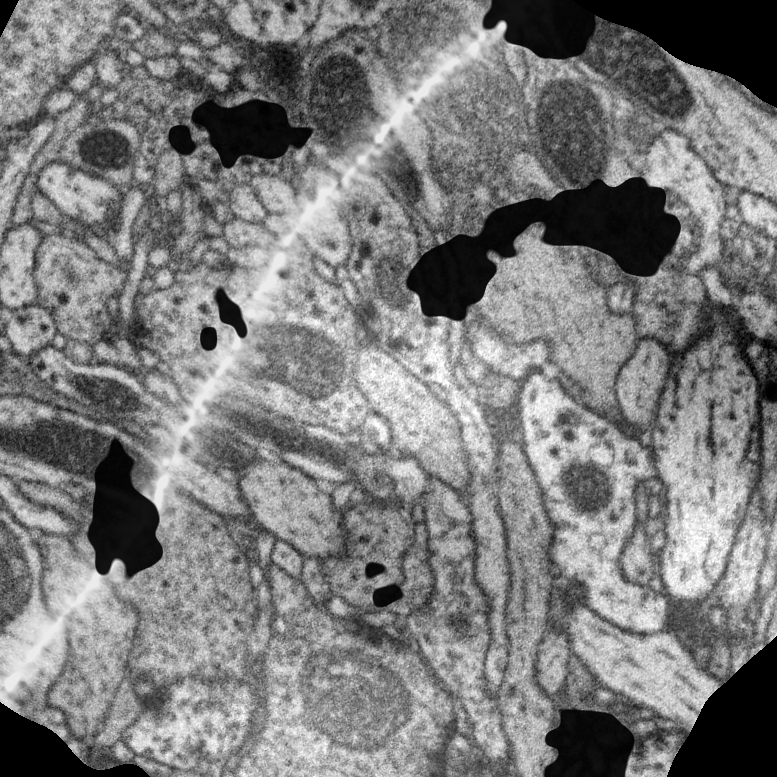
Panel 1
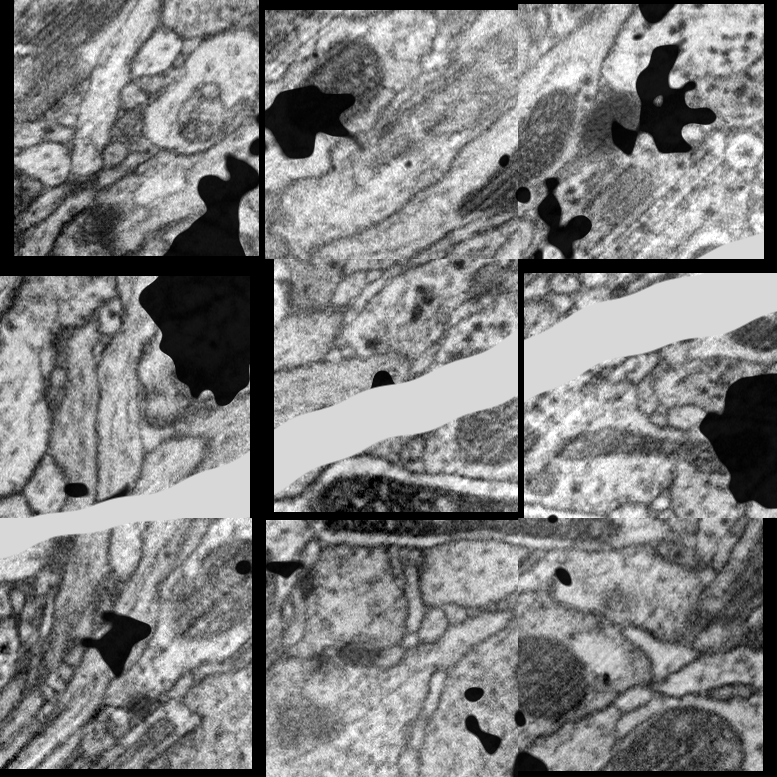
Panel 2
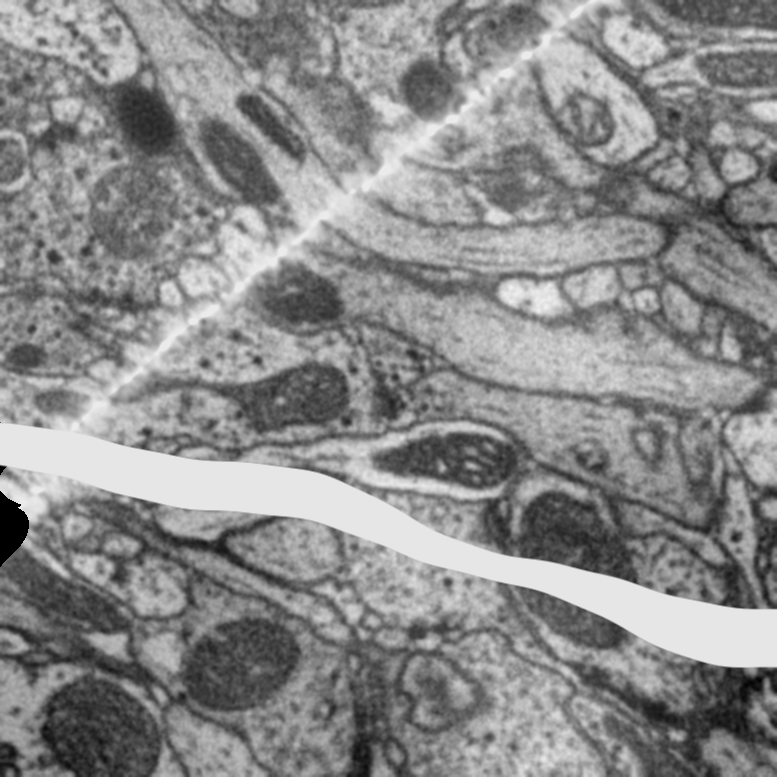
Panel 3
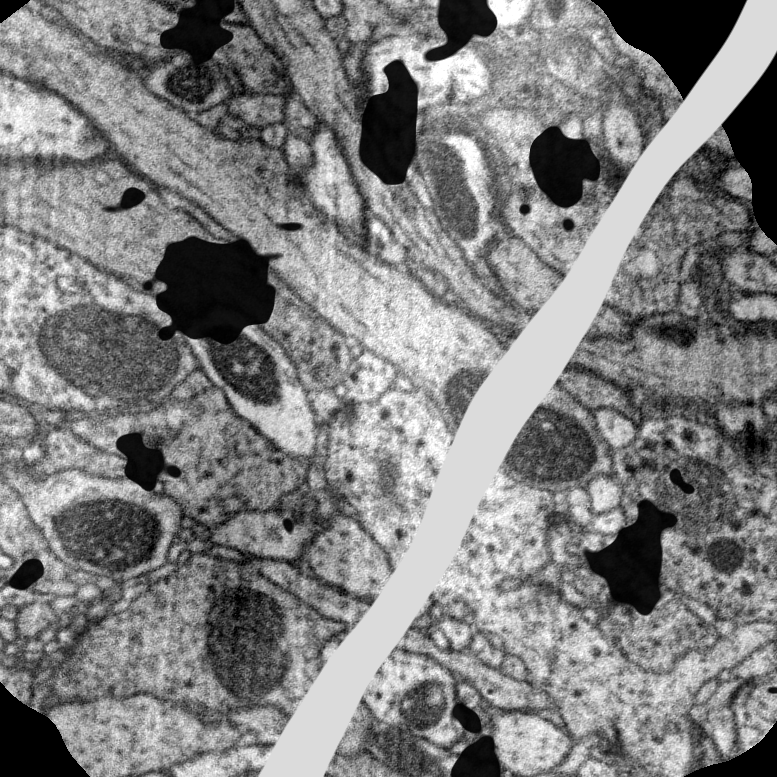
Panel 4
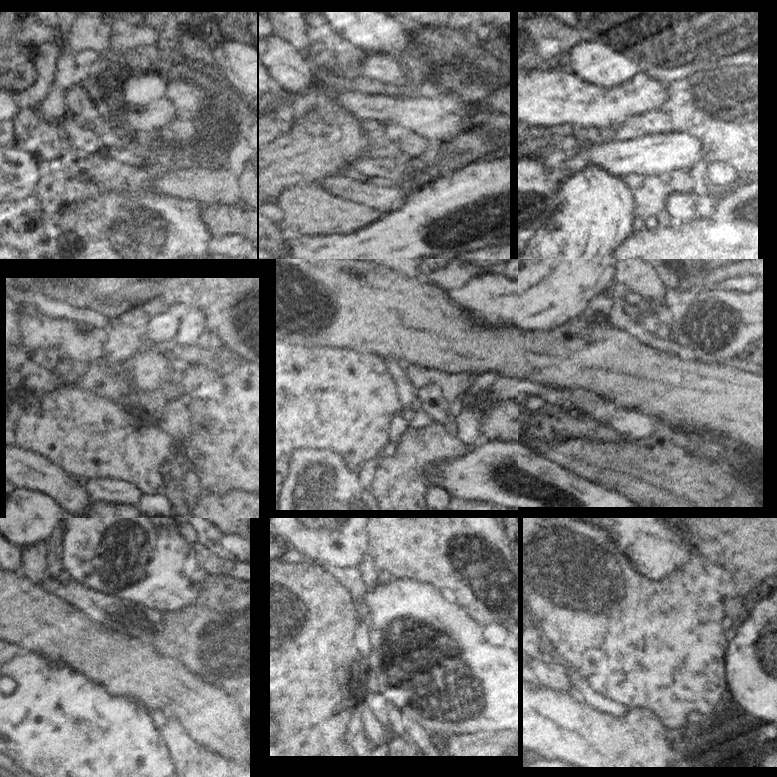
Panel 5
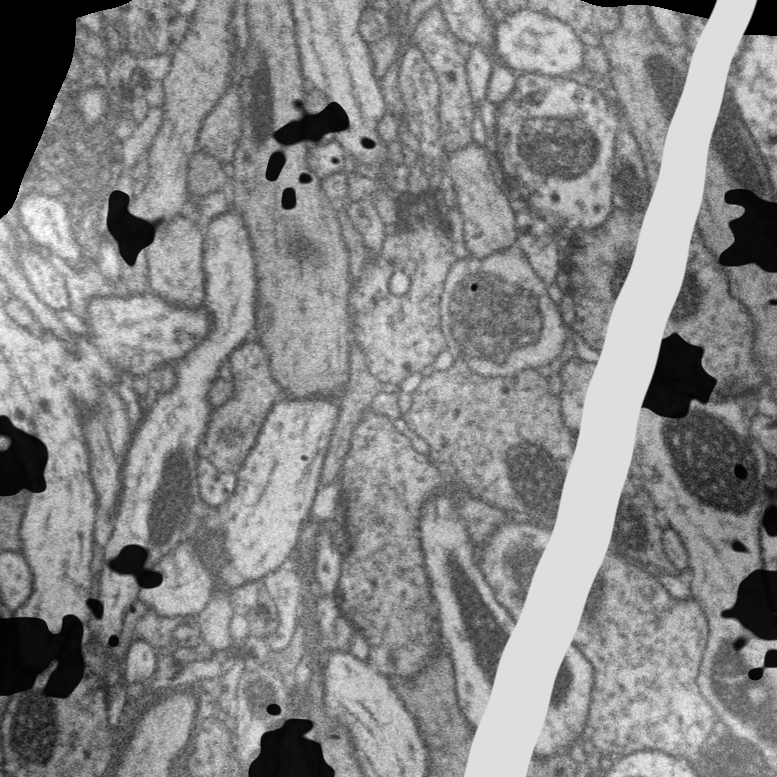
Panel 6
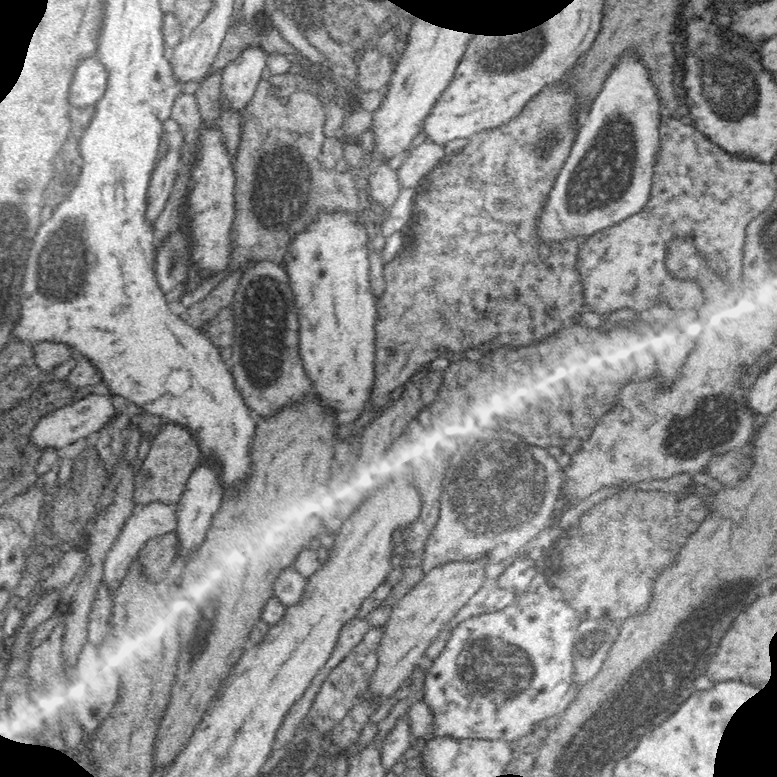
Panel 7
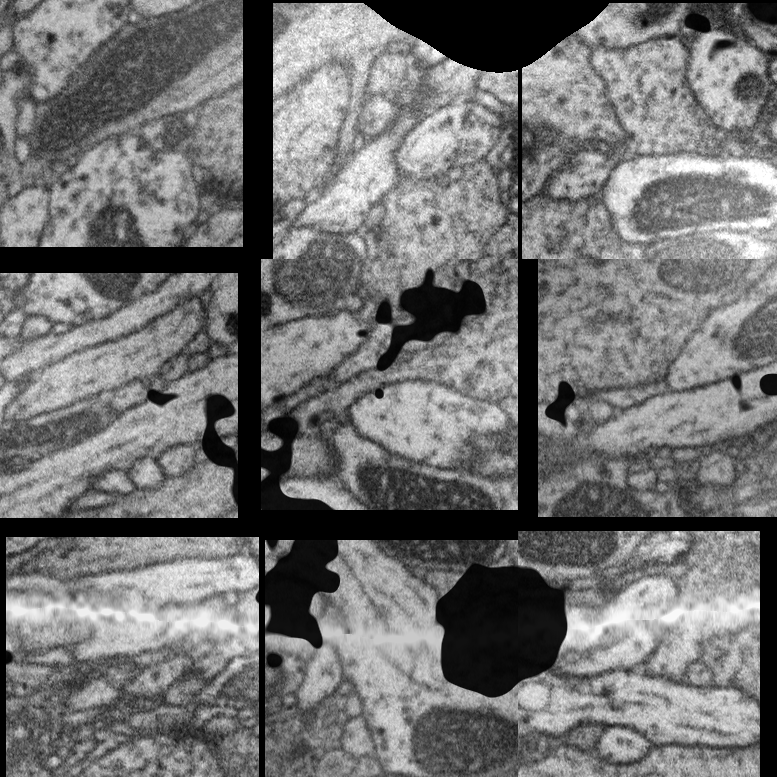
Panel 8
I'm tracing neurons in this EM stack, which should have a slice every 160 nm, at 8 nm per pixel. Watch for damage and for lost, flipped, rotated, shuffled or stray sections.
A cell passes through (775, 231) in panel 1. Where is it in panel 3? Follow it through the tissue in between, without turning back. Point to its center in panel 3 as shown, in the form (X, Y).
(631, 36)

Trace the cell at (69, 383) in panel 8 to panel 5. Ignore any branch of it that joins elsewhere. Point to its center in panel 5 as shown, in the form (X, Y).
(241, 517)

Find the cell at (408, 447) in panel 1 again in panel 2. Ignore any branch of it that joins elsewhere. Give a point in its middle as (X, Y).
(244, 435)

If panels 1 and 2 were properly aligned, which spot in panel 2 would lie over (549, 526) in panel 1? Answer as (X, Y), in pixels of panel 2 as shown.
(166, 439)

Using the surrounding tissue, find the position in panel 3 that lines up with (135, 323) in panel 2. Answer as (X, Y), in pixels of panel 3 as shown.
(632, 314)

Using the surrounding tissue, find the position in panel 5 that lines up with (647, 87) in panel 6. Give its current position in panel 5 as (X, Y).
(53, 630)

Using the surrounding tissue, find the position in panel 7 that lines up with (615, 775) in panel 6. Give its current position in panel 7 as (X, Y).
(699, 107)

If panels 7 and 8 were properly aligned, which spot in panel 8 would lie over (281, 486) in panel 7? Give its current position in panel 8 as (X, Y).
(296, 462)

